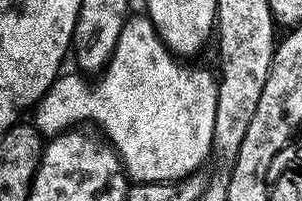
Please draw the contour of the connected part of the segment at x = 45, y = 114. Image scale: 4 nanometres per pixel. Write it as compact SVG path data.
M145 16L128 17L126 24L121 28L121 36L117 40L117 48L113 52L110 62L107 63L102 71L100 80L96 86L90 86L89 83L83 82L84 75L79 72L75 74L67 74L68 72L60 73L56 78L55 83L47 89L47 91L39 97L38 102L33 107L33 124L43 135L44 139L50 140L57 134L64 134L65 131L78 127L80 124L87 124L87 121L92 118L105 135L108 142L115 147L115 151L119 153L119 159L123 162L123 169L127 171L128 179L136 182L175 182L179 178L184 178L186 174L194 174L200 169L199 166L203 161L208 161L209 155L212 153L211 141L213 140L213 120L217 116L217 92L219 84L214 73L211 74L207 70L202 70L201 67L186 66L186 61L180 60L176 55L168 50L167 45L161 41L159 35L155 32L155 25Z

